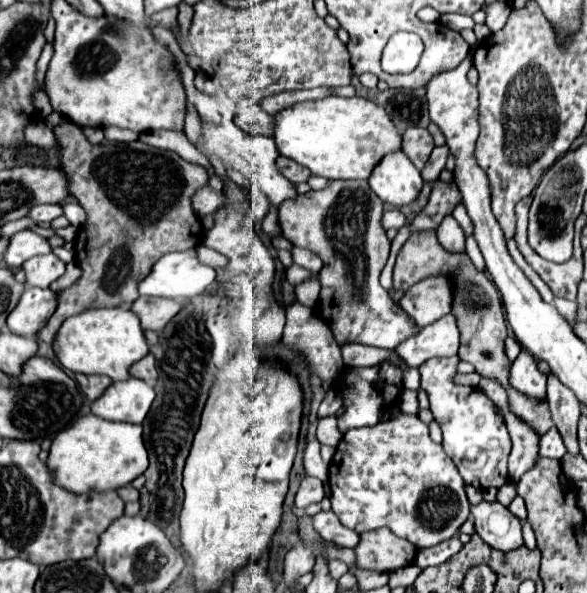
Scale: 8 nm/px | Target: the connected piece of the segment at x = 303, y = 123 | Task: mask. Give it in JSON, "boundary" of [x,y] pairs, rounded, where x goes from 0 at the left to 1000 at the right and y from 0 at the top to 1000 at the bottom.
{"boundary":[[[610,160],[514,170],[474,187],[463,234],[477,261],[555,302],[627,302],[637,275],[651,261],[678,255],[685,238],[658,187]]]}

